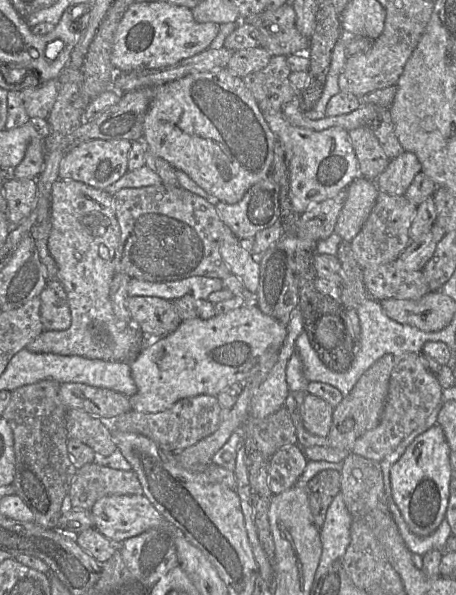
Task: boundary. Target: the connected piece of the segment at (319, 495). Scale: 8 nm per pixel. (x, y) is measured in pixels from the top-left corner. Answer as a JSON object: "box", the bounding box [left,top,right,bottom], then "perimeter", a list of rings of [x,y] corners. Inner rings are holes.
{"box":[307,469,341,530],"perimeter":[[[334,469],[322,470],[307,484],[309,506],[316,527],[320,530],[324,524],[328,507],[340,492],[341,473]]]}

